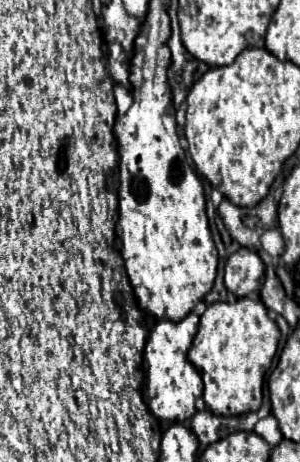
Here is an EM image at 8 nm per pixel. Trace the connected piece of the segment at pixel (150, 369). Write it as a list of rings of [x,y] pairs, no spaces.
[[[191,312],[181,322],[159,320],[149,334],[145,352],[143,352],[143,370],[145,370],[145,386],[143,398],[153,412],[155,418],[167,422],[185,422],[195,414],[195,400],[203,394],[203,380],[195,366],[187,360],[187,350],[191,346],[191,338],[195,336],[199,324],[199,316]]]

